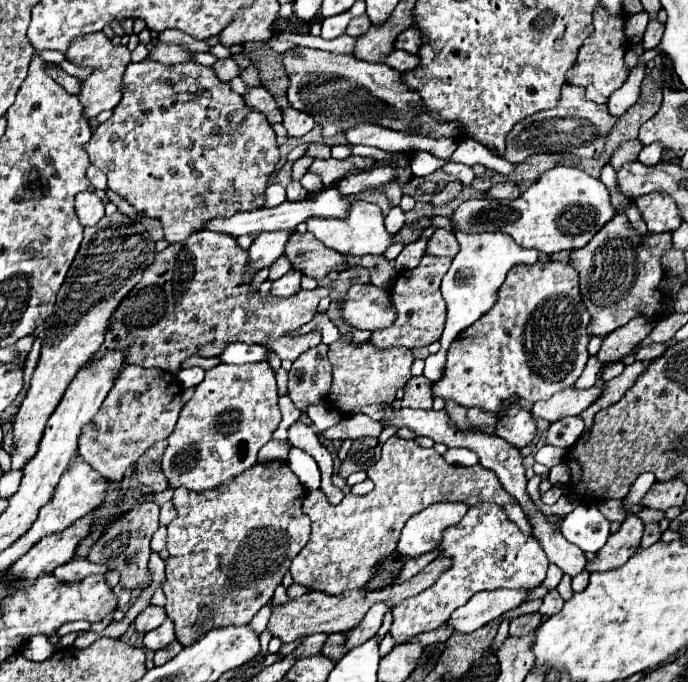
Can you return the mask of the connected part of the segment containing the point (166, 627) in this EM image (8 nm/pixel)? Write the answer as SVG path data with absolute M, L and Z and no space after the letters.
M166 619L158 629L148 631L144 635L144 647L150 651L158 651L158 649L170 645L174 639L176 639L174 637L174 623L170 619Z

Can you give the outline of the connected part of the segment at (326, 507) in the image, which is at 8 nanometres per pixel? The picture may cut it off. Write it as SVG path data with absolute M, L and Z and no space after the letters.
M300 421L294 423L288 429L288 443L312 455L322 471L320 489L324 493L320 489L310 491L306 493L302 503L304 513L312 519L310 541L290 565L294 583L308 589L328 595L340 595L348 589L362 589L374 577L384 559L394 553L402 525L406 525L406 521L414 513L426 509L432 503L462 501L466 505L478 505L480 501L494 501L506 509L510 521L514 521L524 533L530 533L530 523L520 503L502 489L494 471L486 467L450 465L434 449L424 449L416 441L406 441L394 435L384 443L380 461L366 471L368 479L374 481L374 489L364 497L354 497L352 493L344 497L344 493L330 481L332 457L328 449L318 441L318 435L312 427Z

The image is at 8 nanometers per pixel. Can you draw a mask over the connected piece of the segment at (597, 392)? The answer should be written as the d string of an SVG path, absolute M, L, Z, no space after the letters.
M598 383L590 389L578 389L578 387L562 389L560 393L552 395L550 399L534 403L532 415L534 415L534 419L546 419L550 423L560 421L570 415L580 415L602 395L602 389L604 389L604 383Z

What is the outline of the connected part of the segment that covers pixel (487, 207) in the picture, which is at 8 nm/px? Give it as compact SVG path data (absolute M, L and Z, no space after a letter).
M558 165L546 171L538 183L528 187L528 191L514 201L470 199L462 203L454 211L452 223L456 231L502 231L520 247L532 247L552 255L586 245L614 215L616 209L610 203L610 193L600 179L594 179L576 167Z

